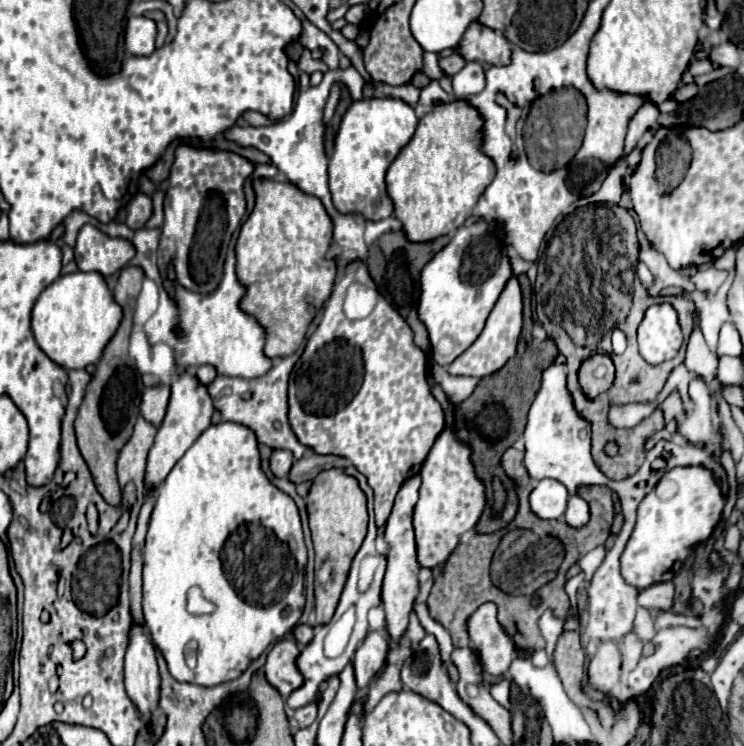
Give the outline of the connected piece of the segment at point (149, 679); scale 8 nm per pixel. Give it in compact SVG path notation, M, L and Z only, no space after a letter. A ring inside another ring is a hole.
M135 622L129 632L129 646L125 654L125 688L143 716L149 716L151 710L157 708L159 670L155 646L147 628Z

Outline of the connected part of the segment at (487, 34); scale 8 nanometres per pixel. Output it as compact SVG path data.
M473 22L459 44L459 54L469 62L485 62L489 66L509 64L511 42L501 32Z

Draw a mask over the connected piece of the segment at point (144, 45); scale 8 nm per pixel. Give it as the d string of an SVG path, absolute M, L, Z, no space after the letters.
M133 16L127 20L125 28L125 48L135 56L149 56L155 50L155 22L143 16Z

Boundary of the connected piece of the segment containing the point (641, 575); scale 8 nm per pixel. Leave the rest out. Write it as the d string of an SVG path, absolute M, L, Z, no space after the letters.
M677 466L673 470L669 470L655 486L653 492L649 492L643 502L637 508L637 524L635 530L625 546L625 552L621 554L621 572L623 578L637 586L639 590L655 584L655 582L665 582L665 580L673 580L673 576L679 572L681 564L685 562L685 558L689 556L691 548L695 544L701 544L705 540L709 540L709 536L713 534L715 526L721 520L723 514L723 506L725 506L725 496L715 480L713 470L705 468L705 466Z

